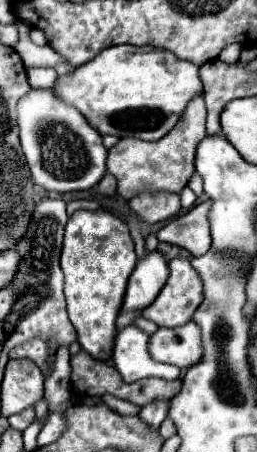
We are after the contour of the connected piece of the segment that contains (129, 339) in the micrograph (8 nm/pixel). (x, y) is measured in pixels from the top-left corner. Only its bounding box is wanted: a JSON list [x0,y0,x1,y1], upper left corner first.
[112,325,180,383]

